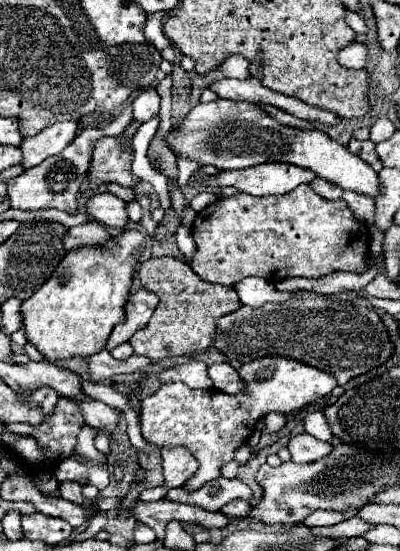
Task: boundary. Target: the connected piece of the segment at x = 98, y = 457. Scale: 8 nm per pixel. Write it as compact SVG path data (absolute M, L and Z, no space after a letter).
M84 424L84 428L78 434L78 444L74 448L72 460L66 458L54 472L58 482L64 480L78 480L90 486L96 486L104 490L110 482L110 472L108 472L108 458L100 454L94 448L96 440L96 430L90 428L90 424Z

